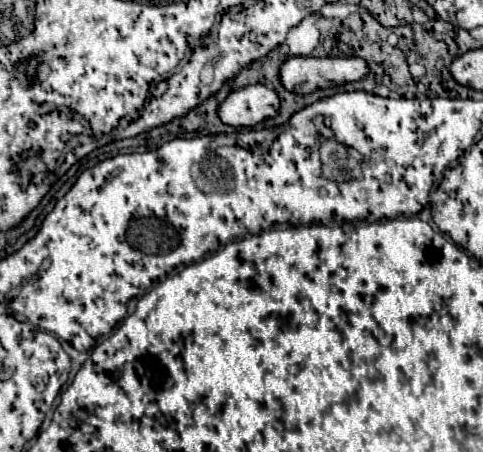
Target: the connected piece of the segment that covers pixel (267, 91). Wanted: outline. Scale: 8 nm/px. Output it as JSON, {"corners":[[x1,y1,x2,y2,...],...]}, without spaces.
{"corners":[[254,84,232,92,218,108,220,120,230,126,256,126,280,112,280,96,276,90]]}

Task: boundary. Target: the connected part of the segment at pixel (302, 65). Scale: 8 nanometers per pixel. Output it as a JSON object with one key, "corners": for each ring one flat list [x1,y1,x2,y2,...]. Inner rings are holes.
{"corners":[[290,56,280,70,280,78,286,90,296,94,310,94,318,88,330,90,344,82,356,82,370,72,368,62,352,58,312,58]]}

